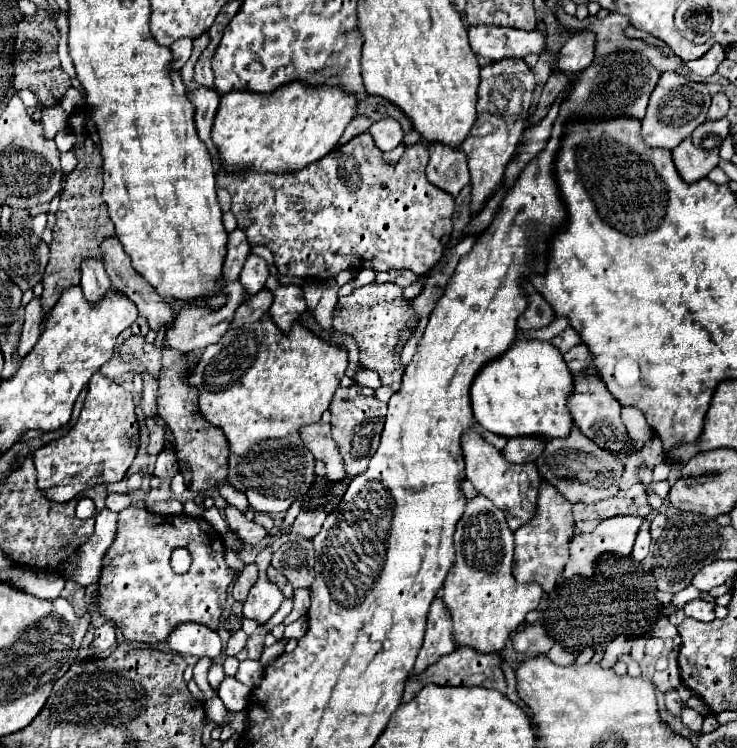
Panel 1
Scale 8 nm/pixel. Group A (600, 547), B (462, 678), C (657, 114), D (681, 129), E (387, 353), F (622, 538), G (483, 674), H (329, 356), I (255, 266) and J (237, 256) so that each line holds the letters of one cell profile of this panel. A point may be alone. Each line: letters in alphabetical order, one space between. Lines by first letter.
A F
B G
C D
E
H
I
J

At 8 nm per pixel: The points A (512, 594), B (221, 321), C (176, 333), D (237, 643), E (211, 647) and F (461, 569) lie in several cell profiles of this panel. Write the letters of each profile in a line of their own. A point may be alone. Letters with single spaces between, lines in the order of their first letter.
A F
B C
D
E

